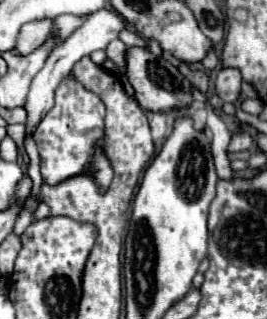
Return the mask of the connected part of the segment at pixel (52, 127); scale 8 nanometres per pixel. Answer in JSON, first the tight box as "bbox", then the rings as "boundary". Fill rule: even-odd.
{"bbox":[33,77,113,189],"boundary":[[[65,77],[63,83],[57,87],[55,107],[47,113],[47,117],[39,123],[33,139],[39,149],[41,157],[41,175],[43,181],[49,185],[61,183],[61,179],[69,179],[79,173],[93,173],[97,183],[105,189],[113,179],[111,163],[105,159],[101,149],[95,149],[95,141],[103,135],[103,119],[105,119],[105,105],[101,99],[81,87],[73,77]]]}

